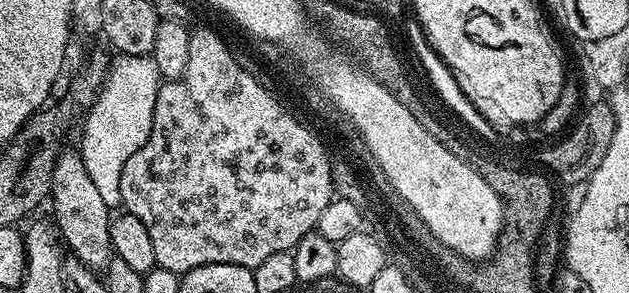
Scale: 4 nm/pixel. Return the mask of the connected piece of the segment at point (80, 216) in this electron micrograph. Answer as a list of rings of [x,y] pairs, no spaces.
[[[59,150],[58,159],[52,169],[48,203],[49,206],[54,206],[52,222],[58,228],[61,242],[69,249],[73,258],[79,259],[84,266],[92,268],[95,273],[109,268],[112,258],[109,239],[112,209],[104,205],[100,192],[92,182],[88,169],[84,169],[84,161],[77,150]]]

